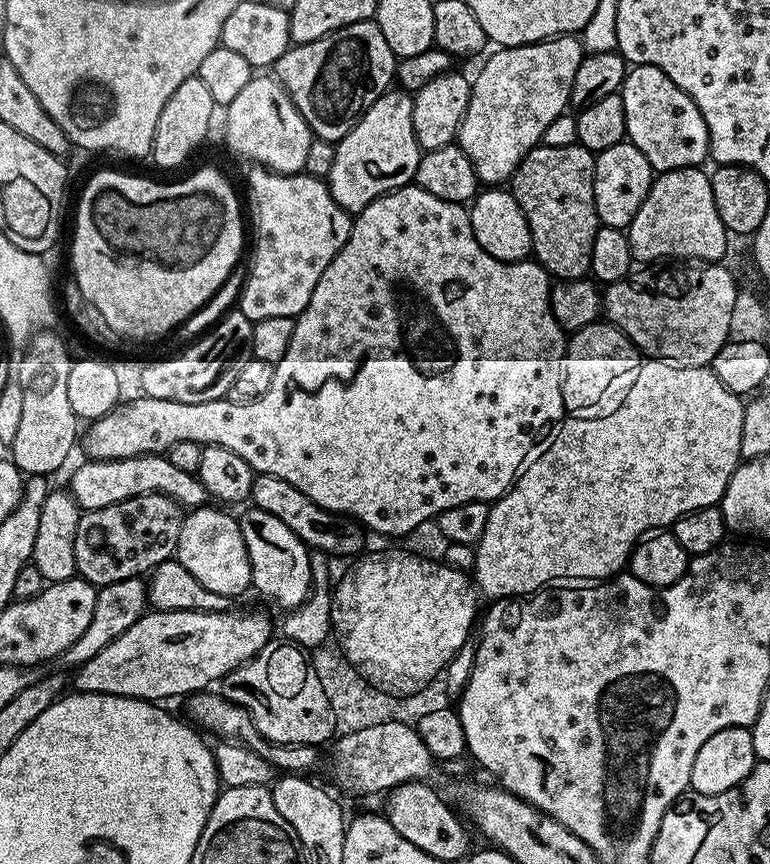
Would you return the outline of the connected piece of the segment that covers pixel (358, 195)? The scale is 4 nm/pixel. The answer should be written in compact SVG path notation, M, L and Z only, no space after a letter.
M389 90L378 97L365 110L364 116L336 144L334 166L330 166L330 174L326 177L328 192L349 214L361 212L370 202L395 188L404 188L416 179L418 162L422 155L420 144L414 134L414 106L412 96L403 90Z

